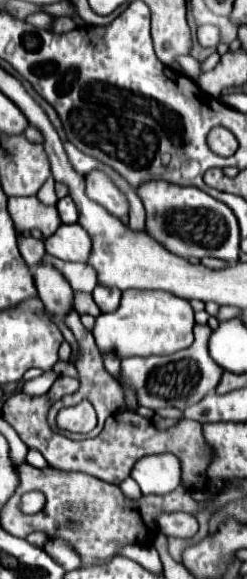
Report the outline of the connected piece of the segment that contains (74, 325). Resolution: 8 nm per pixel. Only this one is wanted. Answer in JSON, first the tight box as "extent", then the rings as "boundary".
{"extent":[47,310,125,436],"boundary":[[[71,310],[71,312],[65,316],[65,324],[67,324],[67,328],[75,334],[75,338],[77,338],[77,342],[79,342],[79,346],[81,346],[81,356],[79,356],[79,360],[75,362],[75,368],[79,370],[79,382],[81,382],[81,388],[79,388],[79,392],[65,395],[61,400],[57,400],[57,404],[53,404],[51,410],[49,410],[47,422],[49,422],[51,430],[57,432],[57,426],[55,426],[55,416],[57,416],[57,412],[59,412],[61,408],[65,408],[65,406],[75,406],[75,404],[79,404],[83,398],[89,398],[91,404],[93,404],[95,410],[97,410],[99,424],[97,424],[97,428],[95,428],[93,432],[89,432],[89,434],[85,434],[85,436],[97,436],[97,434],[103,430],[103,422],[105,422],[105,418],[107,418],[109,414],[113,414],[113,412],[117,412],[117,410],[125,410],[123,392],[121,392],[119,382],[117,382],[117,380],[103,368],[103,360],[101,360],[101,354],[99,354],[99,350],[97,350],[97,346],[95,346],[93,334],[81,324],[81,318],[79,318],[79,314],[77,314],[75,310]]]}

